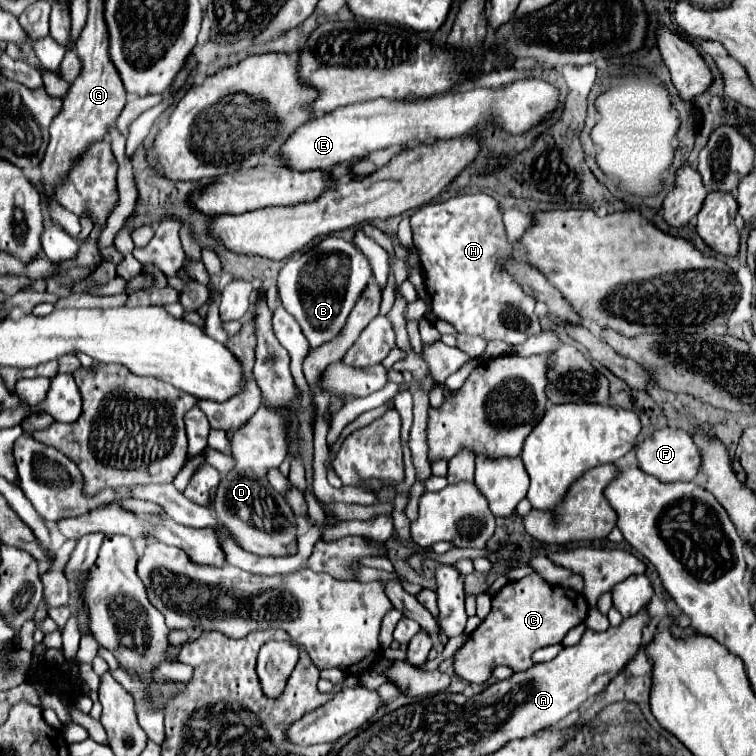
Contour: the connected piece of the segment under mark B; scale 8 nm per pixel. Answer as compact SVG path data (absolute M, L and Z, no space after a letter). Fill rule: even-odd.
M337 234L325 236L317 246L305 250L303 254L295 254L287 260L277 276L279 300L285 310L299 322L309 346L321 346L325 342L335 340L369 280L373 278L373 270L363 252L343 240Z

